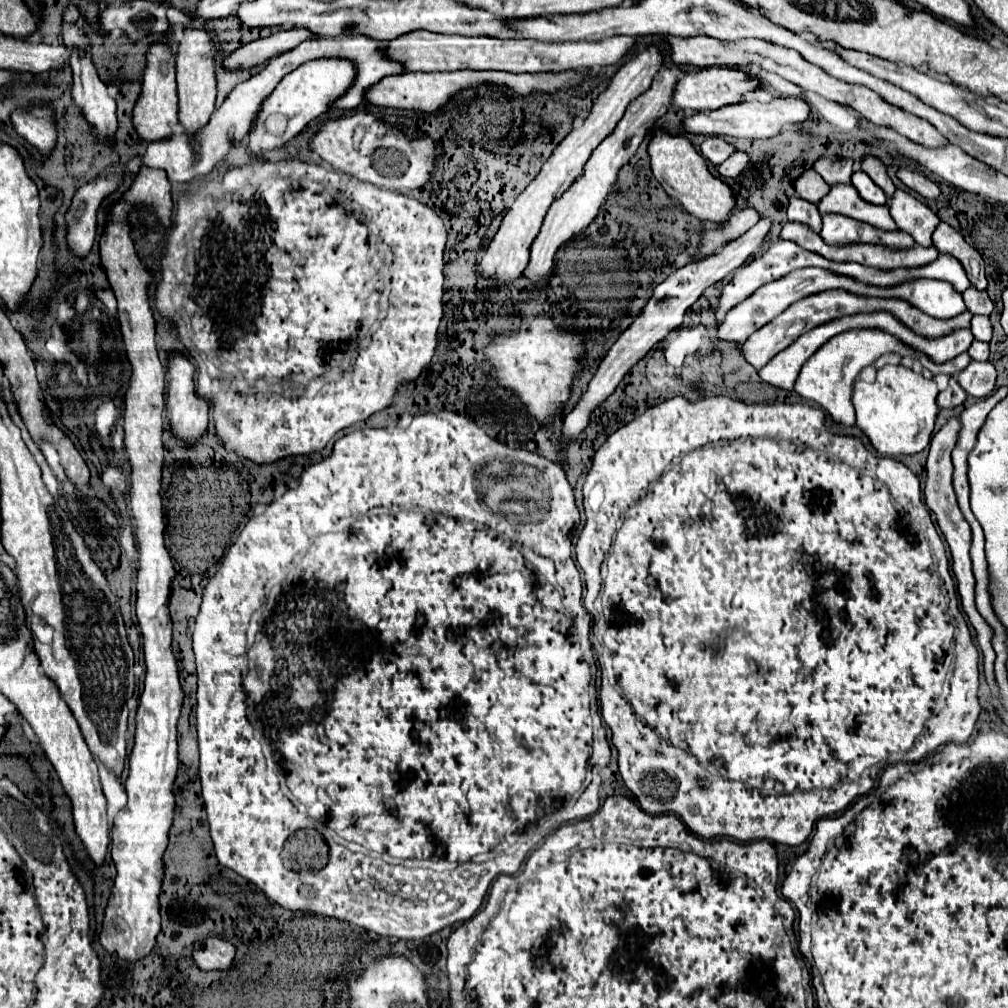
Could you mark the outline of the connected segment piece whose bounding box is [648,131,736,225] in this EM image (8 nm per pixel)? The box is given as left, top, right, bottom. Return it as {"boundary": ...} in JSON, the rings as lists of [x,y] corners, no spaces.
{"boundary":[[[656,133],[650,147],[650,161],[654,169],[654,177],[664,187],[664,191],[674,197],[690,215],[698,217],[700,221],[712,221],[712,223],[726,223],[732,215],[732,209],[736,205],[734,191],[716,175],[708,171],[708,165],[704,157],[692,147],[688,139],[682,137],[670,137],[666,133]]]}

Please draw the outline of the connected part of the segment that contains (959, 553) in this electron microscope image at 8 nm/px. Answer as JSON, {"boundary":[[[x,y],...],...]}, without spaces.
{"boundary":[[[952,417],[948,419],[948,423],[932,437],[932,443],[930,443],[930,455],[928,455],[928,463],[926,463],[926,471],[928,471],[928,477],[926,477],[926,489],[924,489],[924,497],[926,497],[926,505],[930,507],[930,511],[936,515],[938,519],[938,525],[946,537],[946,543],[950,547],[950,553],[952,553],[952,569],[954,569],[954,575],[958,579],[958,593],[960,593],[960,601],[962,601],[962,609],[964,613],[968,615],[972,627],[976,629],[976,639],[978,639],[978,645],[982,649],[982,657],[984,657],[984,675],[986,675],[986,681],[992,689],[992,693],[998,693],[998,683],[994,683],[994,647],[990,643],[990,637],[994,637],[994,631],[992,627],[978,615],[978,609],[974,607],[974,573],[972,573],[972,561],[970,561],[970,527],[966,523],[966,519],[962,517],[960,513],[960,507],[958,507],[958,501],[956,501],[956,495],[954,495],[954,489],[952,489],[952,459],[950,459],[950,451],[954,449],[954,443],[958,441],[958,431],[960,431],[960,419],[958,417]]]}

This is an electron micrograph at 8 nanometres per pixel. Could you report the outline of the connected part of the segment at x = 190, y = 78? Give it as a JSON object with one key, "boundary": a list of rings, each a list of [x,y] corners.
{"boundary":[[[186,27],[176,57],[176,81],[178,81],[178,119],[180,125],[184,127],[184,133],[188,135],[200,131],[214,113],[216,77],[214,77],[214,57],[210,53],[212,53],[210,35],[204,29]]]}

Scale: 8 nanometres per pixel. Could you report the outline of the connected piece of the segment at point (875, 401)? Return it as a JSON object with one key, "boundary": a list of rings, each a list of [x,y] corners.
{"boundary":[[[884,365],[876,371],[876,381],[854,383],[854,409],[856,425],[866,433],[870,443],[880,455],[898,457],[920,453],[932,437],[938,417],[938,385],[934,379],[926,379],[922,373],[910,371],[902,365]]]}

